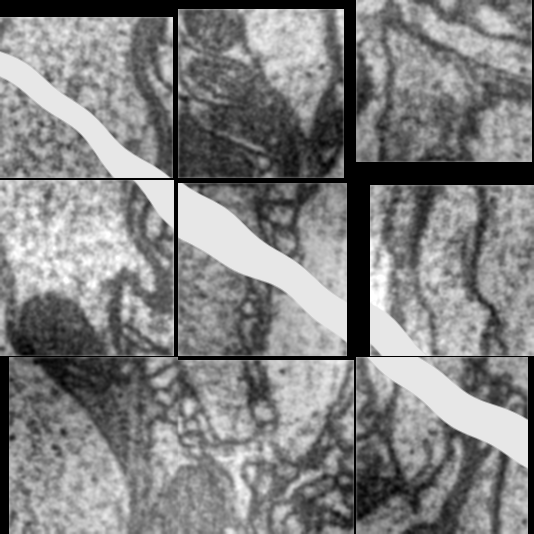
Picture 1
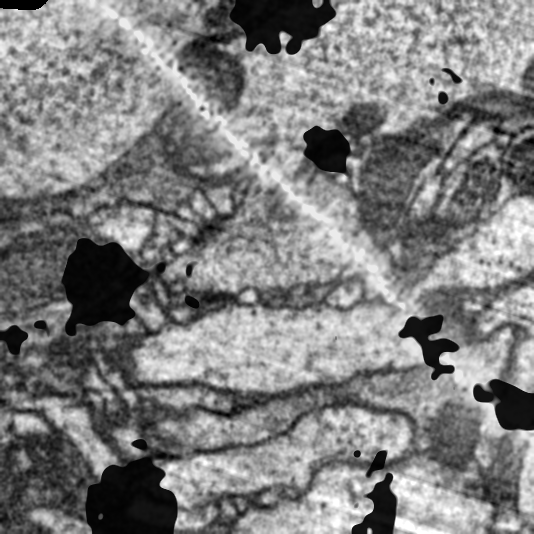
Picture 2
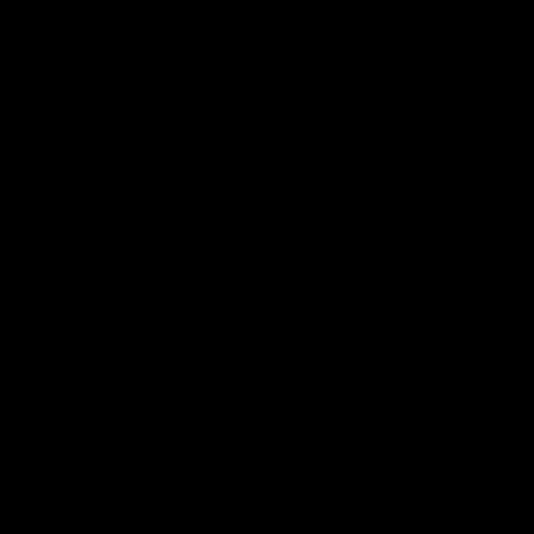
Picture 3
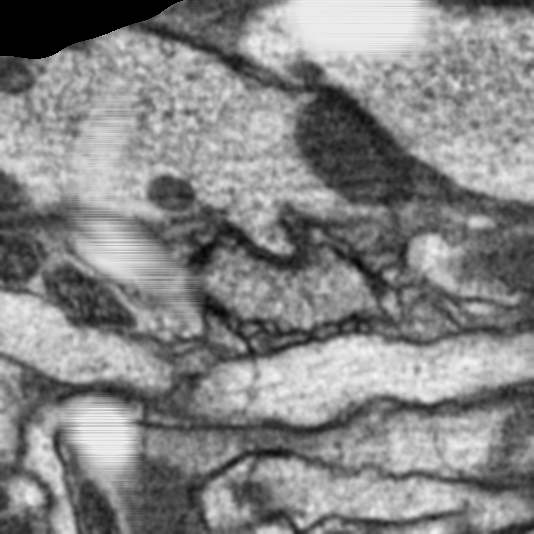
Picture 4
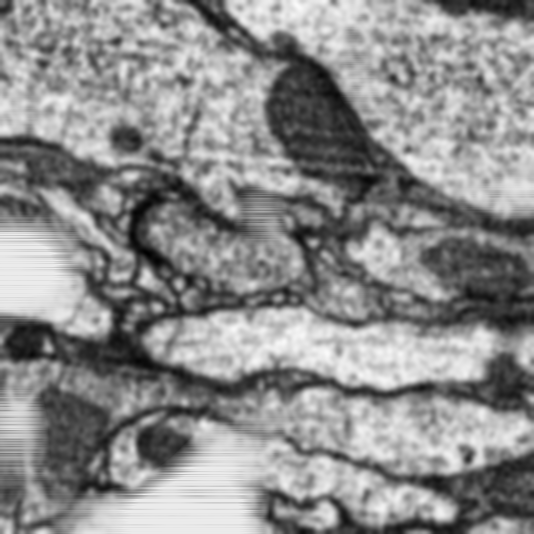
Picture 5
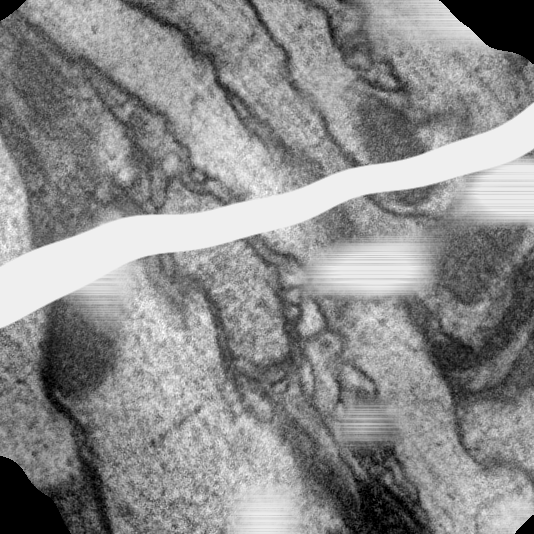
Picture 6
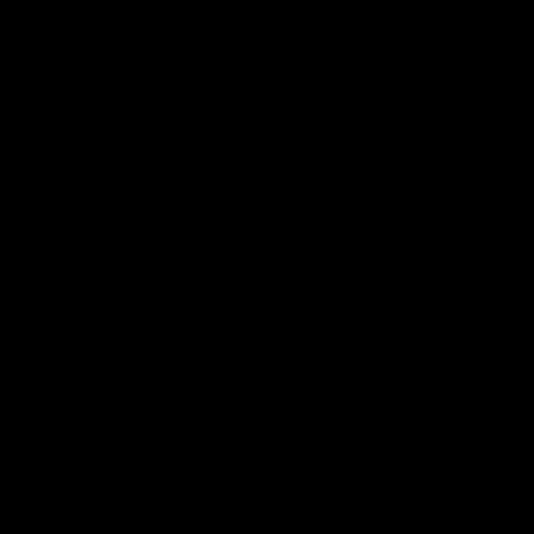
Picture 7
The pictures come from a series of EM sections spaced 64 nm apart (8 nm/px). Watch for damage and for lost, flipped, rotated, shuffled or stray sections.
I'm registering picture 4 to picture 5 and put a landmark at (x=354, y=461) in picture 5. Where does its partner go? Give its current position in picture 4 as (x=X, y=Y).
(x=448, y=477)

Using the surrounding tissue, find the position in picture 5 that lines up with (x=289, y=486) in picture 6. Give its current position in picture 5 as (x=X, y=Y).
(x=60, y=135)

